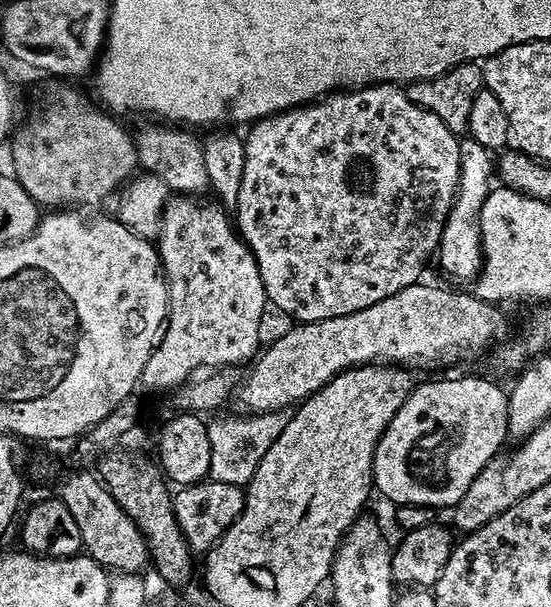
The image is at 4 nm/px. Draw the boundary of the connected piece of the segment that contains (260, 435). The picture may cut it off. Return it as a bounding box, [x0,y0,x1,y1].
[208,410,291,486]

